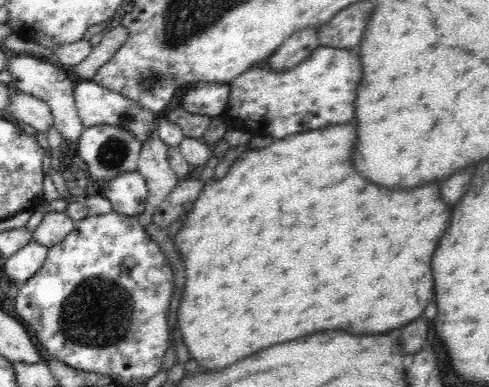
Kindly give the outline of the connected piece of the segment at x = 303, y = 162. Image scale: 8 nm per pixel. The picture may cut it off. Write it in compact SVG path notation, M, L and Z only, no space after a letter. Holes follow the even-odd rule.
M351 124L329 126L327 130L313 130L307 134L293 134L293 138L287 136L283 138L283 142L273 142L261 150L245 151L236 158L222 179L204 184L193 209L187 213L183 228L175 238L175 247L179 248L185 260L185 272L187 272L187 284L179 306L179 328L189 348L189 354L197 360L199 366L209 370L219 370L241 360L241 356L245 358L273 344L313 334L315 330L339 328L351 334L387 332L403 322L419 318L421 312L429 306L429 302L435 300L431 258L439 238L443 236L443 230L447 230L447 226L451 224L451 210L443 204L439 196L441 194L439 186L423 186L423 190L411 190L411 194L395 194L395 190L379 190L379 186L363 182L359 174L351 174L351 162L347 162L347 150L351 150L351 138L355 138L355 130L351 130ZM413 226L445 226L445 228L413 228Z

